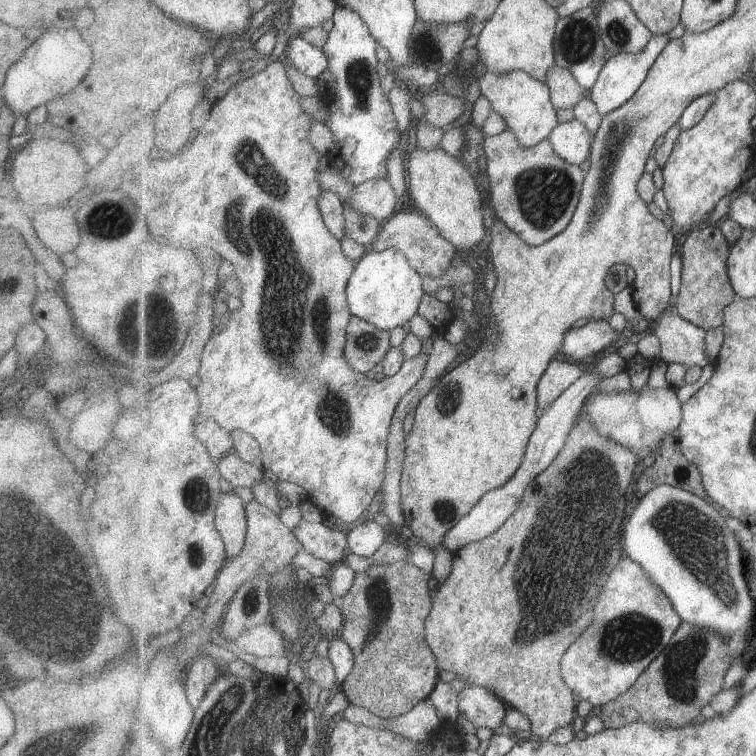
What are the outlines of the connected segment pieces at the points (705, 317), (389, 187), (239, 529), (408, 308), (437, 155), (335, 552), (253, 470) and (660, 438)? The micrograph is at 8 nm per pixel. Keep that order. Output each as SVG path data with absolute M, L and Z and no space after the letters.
M714 224L697 226L689 231L680 250L682 272L676 310L685 320L706 331L719 329L725 324L725 308L737 298L732 279L729 278L729 250L731 246L724 231Z
M389 178L368 180L355 186L344 206L359 210L363 216L371 216L385 222L399 209L399 198Z
M223 493L217 502L217 530L226 544L227 558L237 558L247 542L248 514L237 493Z
M391 247L384 251L369 250L353 271L348 284L348 302L352 314L371 322L379 330L392 330L418 314L425 296L421 273L412 267L406 254Z
M437 146L430 149L415 147L409 157L408 176L409 191L416 208L425 212L441 230L441 234L449 242L453 242L459 250L476 251L479 242L483 242L489 234L485 218L483 218L483 196L477 184L473 170L465 166L460 158L451 156Z
M302 520L293 532L304 549L317 558L329 563L343 563L348 557L348 534L329 528L321 521L317 523Z
M235 450L220 459L219 467L233 487L251 488L267 479L262 465L245 462Z
M667 385L663 388L649 388L644 386L637 391L615 392L588 395L578 418L581 414L585 420L589 420L597 427L597 432L611 438L613 442L619 442L621 446L627 446L641 459L648 454L658 454L661 446L665 446L665 438L669 434L676 433L683 414L683 406L677 396L676 388Z

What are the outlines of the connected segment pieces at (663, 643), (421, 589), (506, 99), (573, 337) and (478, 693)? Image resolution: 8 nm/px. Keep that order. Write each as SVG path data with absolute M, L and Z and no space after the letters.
M631 558L621 560L621 566L613 570L597 602L597 622L593 622L593 626L589 626L589 630L585 630L585 634L577 638L577 642L573 642L573 646L565 652L561 662L564 680L572 687L578 701L585 700L592 706L602 707L636 684L649 664L669 646L669 641L682 624L681 614L677 614L677 608L669 600L671 598L665 596L661 586L649 582L649 578L637 562L633 562Z
M407 561L375 564L365 572L356 572L351 590L341 598L345 615L341 634L355 654L355 668L347 676L342 691L352 704L366 708L379 718L391 720L411 712L440 682L438 660L429 646L425 626L432 613L433 594L427 584L431 575Z
M482 70L476 78L476 90L491 103L492 110L499 112L508 122L508 128L517 134L523 146L537 146L560 125L559 110L553 104L552 90L547 82L541 82L525 70L513 70L511 74L493 74Z
M609 319L589 321L582 327L569 330L562 352L568 360L583 360L611 346L621 334L609 324Z
M467 685L459 695L461 714L476 728L504 729L504 718L508 713L505 703L491 696L481 686Z

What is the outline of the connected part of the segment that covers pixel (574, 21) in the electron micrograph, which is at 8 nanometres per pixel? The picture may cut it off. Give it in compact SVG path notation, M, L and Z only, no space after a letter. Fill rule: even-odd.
M589 6L571 16L561 17L556 30L556 64L570 70L579 84L590 91L597 84L601 70L610 59L603 34L599 30L596 6Z

